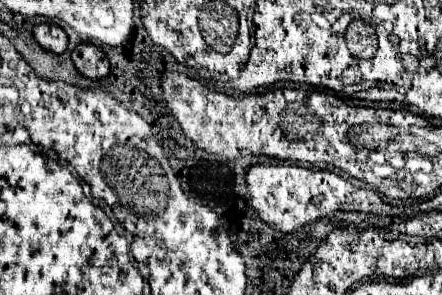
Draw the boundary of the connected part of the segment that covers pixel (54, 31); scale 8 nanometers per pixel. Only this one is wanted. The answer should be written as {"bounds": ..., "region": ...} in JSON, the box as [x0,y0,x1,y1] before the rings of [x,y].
{"bounds":[33,25,67,55],"region":[[[37,25],[33,29],[33,37],[45,51],[59,55],[67,49],[67,33],[59,25]]]}

